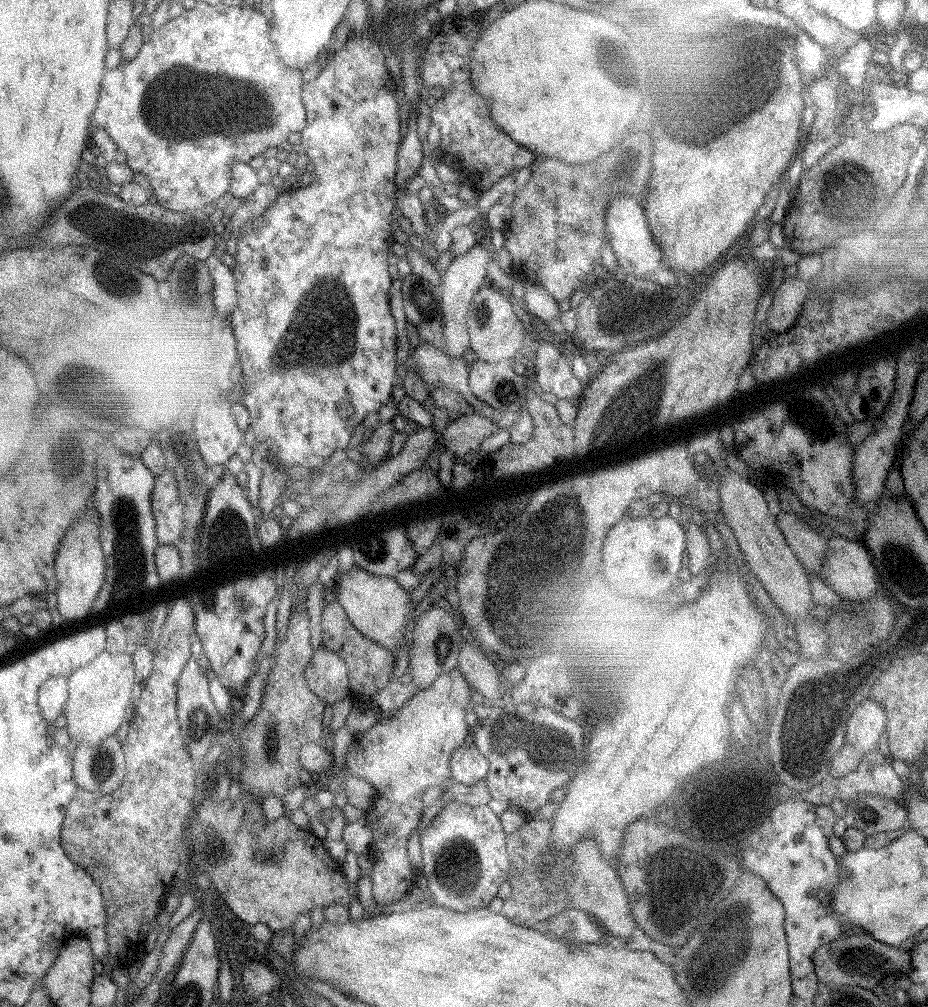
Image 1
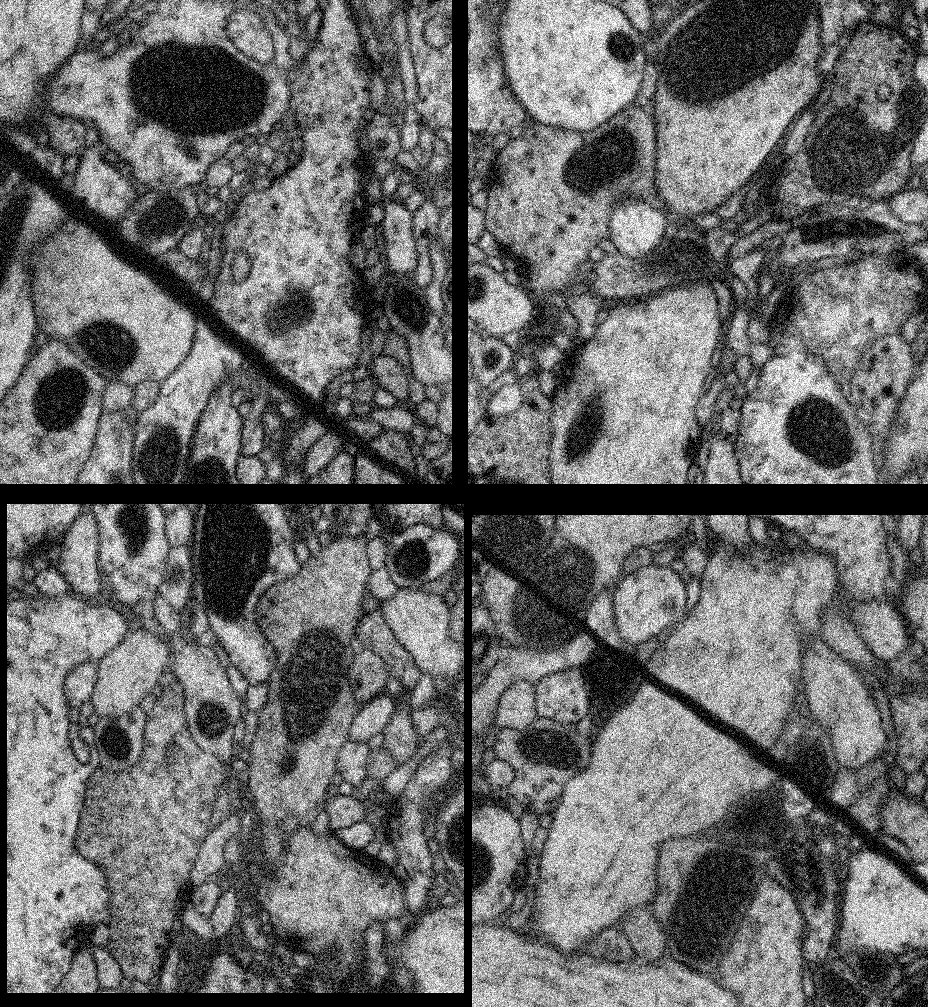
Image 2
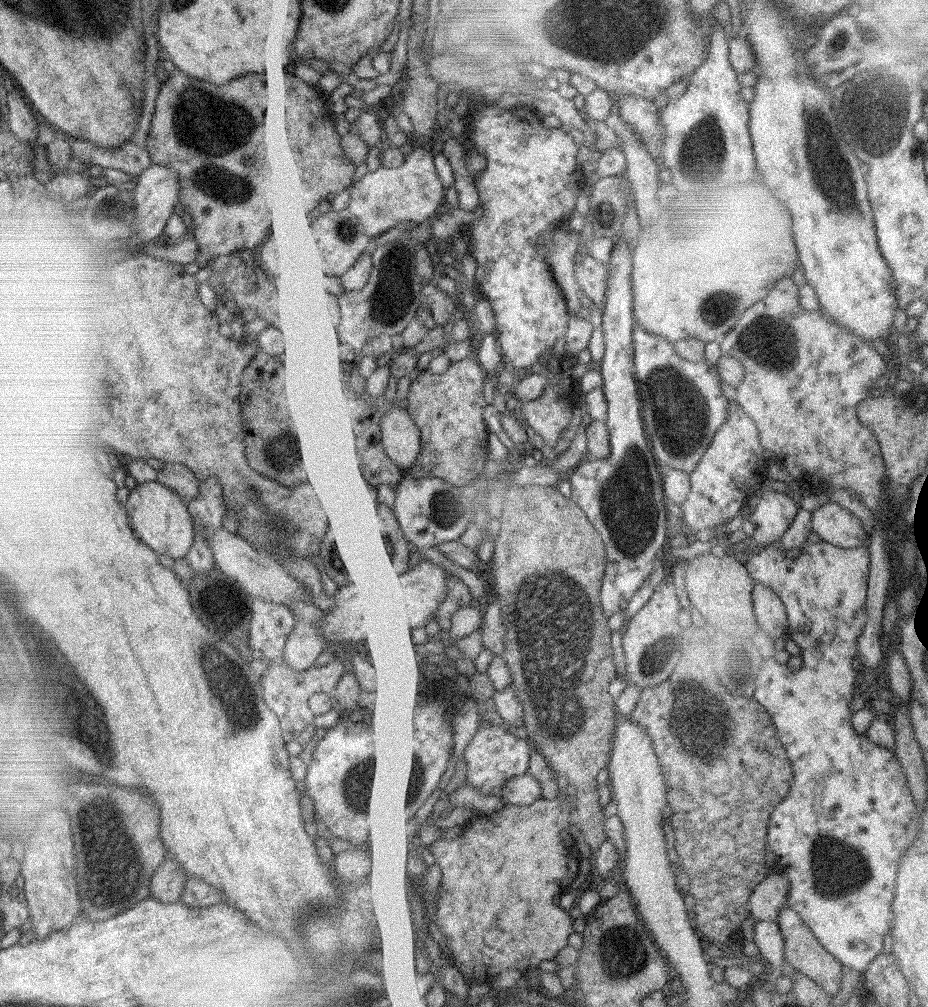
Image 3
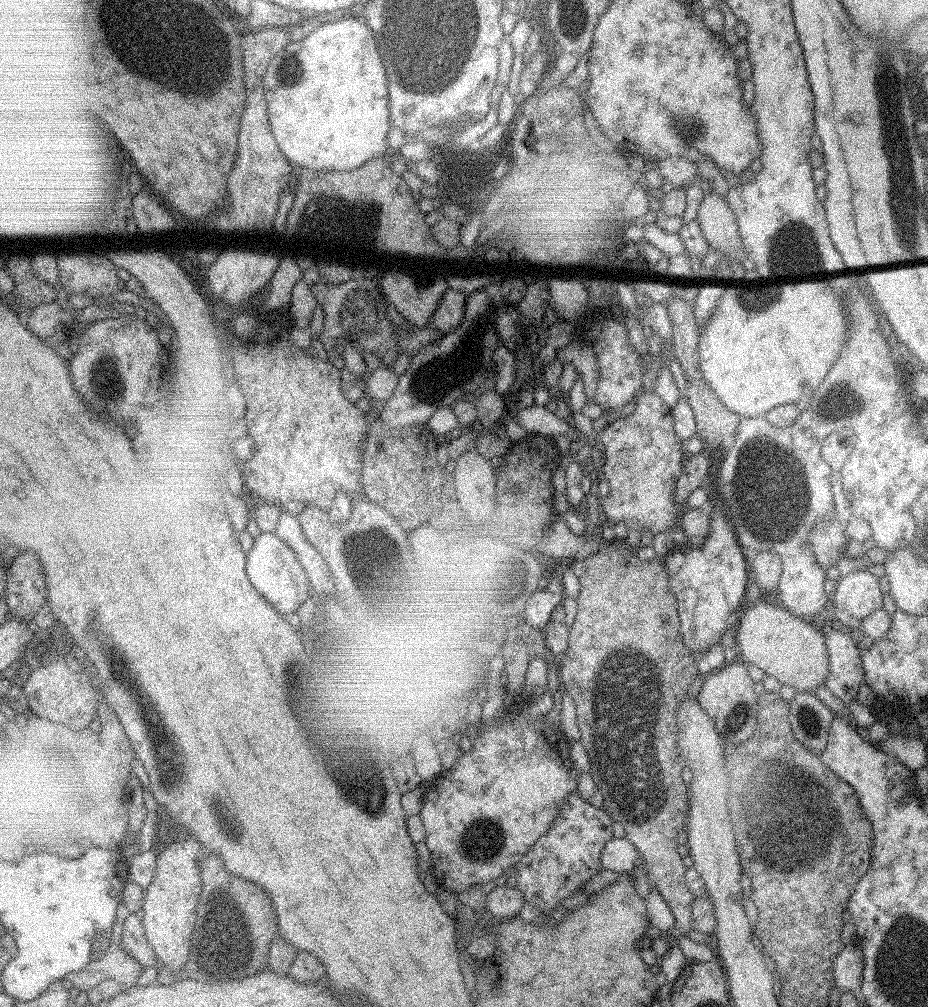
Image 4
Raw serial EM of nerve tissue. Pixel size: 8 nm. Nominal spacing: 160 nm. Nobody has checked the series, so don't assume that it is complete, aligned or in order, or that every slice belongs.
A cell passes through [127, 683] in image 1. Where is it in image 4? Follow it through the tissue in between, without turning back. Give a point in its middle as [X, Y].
[785, 648]

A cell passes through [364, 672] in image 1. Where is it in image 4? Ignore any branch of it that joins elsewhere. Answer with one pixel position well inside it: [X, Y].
[523, 644]

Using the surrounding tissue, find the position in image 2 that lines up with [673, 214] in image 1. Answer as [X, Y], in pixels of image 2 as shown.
[665, 181]

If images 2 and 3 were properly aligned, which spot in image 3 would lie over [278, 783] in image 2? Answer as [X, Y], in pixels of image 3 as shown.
[584, 728]

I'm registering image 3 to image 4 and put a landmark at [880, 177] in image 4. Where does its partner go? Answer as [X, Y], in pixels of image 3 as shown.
[796, 82]

